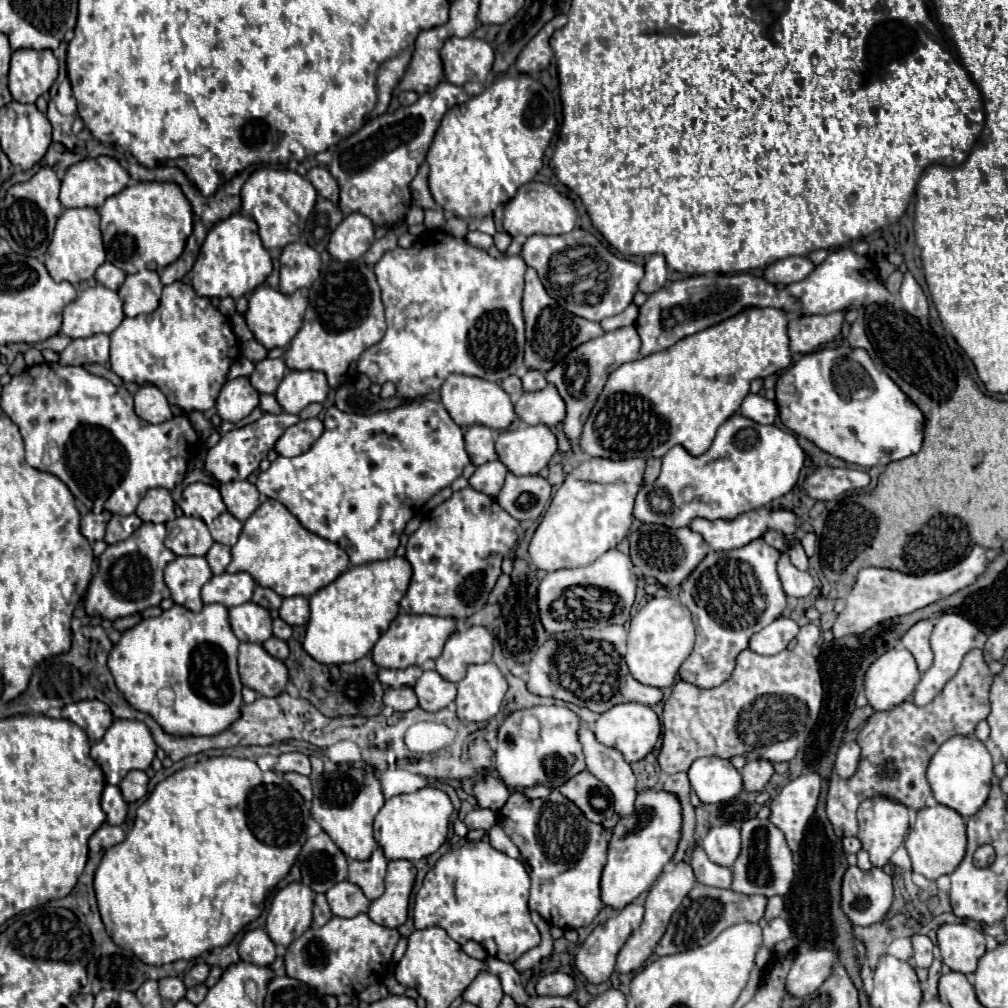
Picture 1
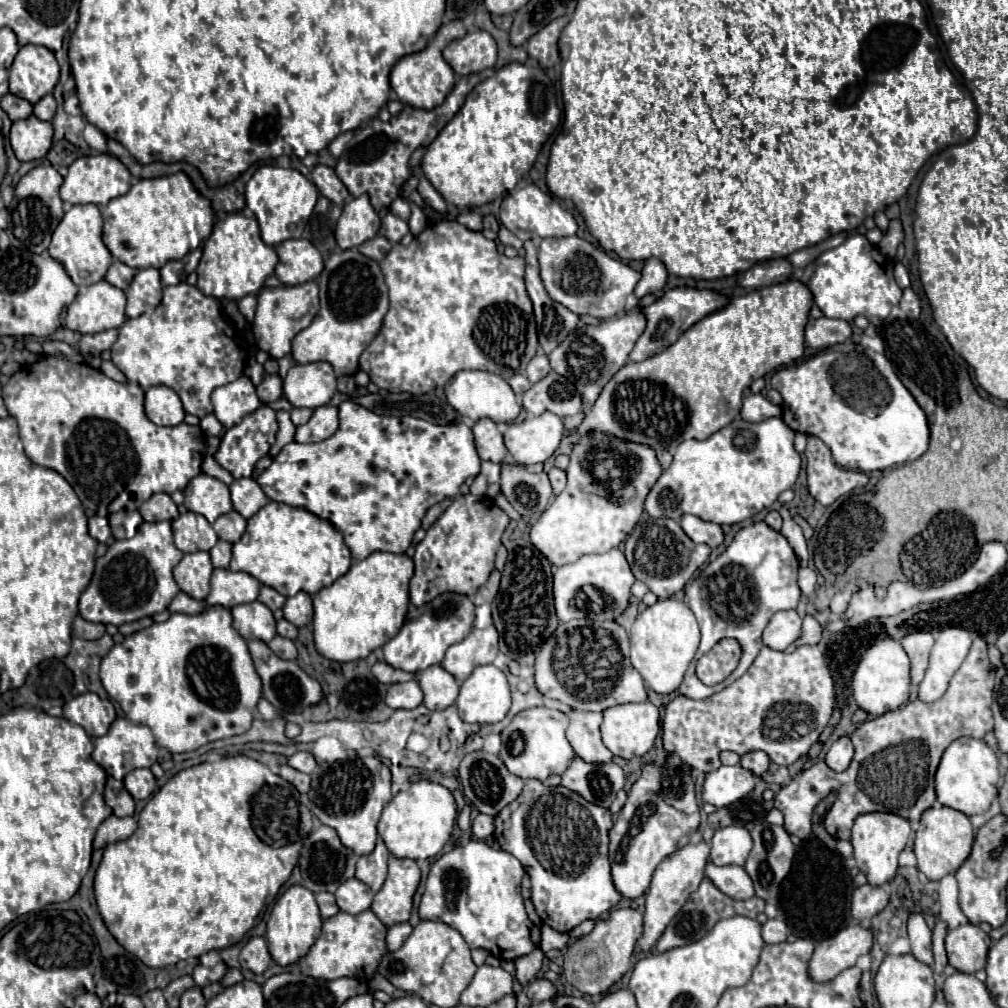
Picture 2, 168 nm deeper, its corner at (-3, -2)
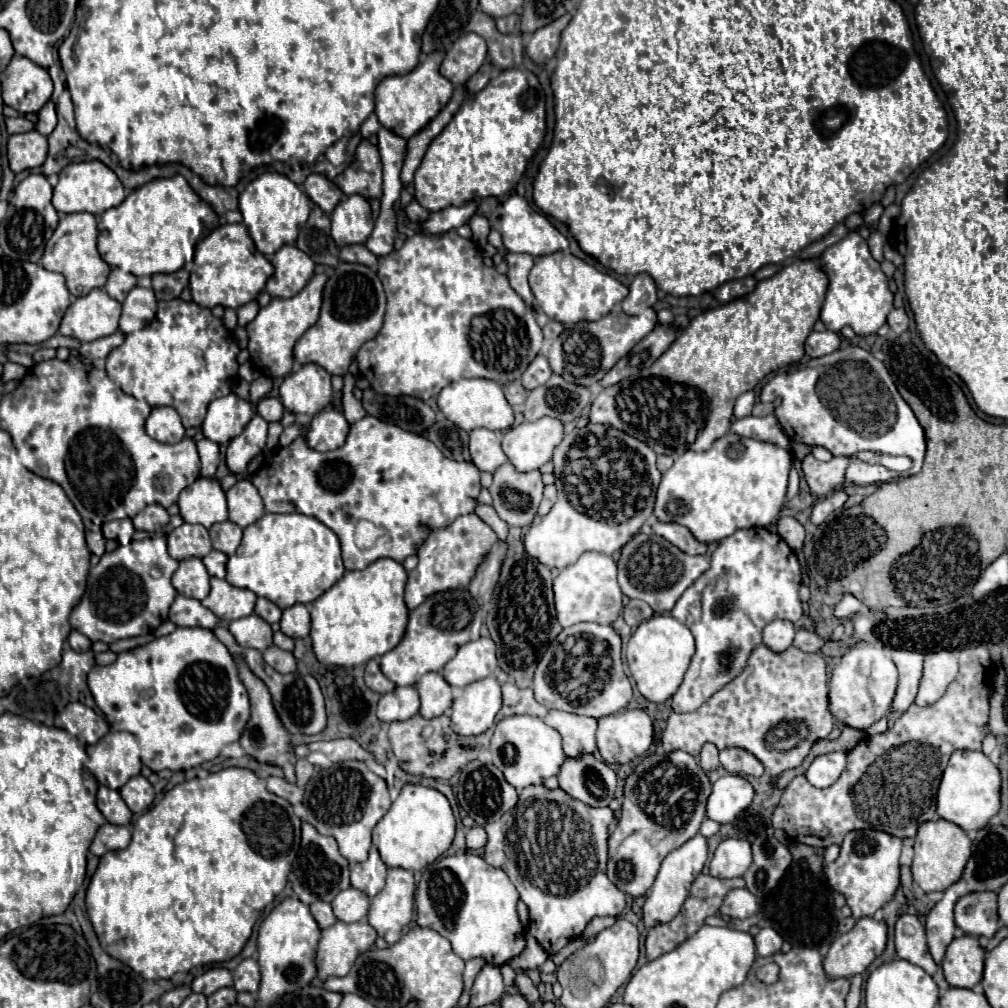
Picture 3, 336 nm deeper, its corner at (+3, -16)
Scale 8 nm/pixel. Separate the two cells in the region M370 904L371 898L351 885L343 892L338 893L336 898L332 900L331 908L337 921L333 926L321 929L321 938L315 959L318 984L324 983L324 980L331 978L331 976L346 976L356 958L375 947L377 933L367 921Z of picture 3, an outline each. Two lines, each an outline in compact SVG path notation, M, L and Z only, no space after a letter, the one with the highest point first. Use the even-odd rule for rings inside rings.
M349 886L332 900L331 908L337 921L352 923L367 920L371 898L366 893Z
M367 920L352 923L336 921L333 926L321 929L315 959L318 984L331 976L346 976L356 958L375 947L376 939L376 930Z

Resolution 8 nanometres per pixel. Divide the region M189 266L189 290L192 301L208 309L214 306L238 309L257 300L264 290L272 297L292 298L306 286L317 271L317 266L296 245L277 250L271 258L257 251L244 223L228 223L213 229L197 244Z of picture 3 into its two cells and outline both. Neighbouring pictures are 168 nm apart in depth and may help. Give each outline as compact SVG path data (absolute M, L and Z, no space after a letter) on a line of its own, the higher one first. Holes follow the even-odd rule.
M228 223L213 229L197 244L189 266L189 290L192 301L208 309L214 306L238 309L257 300L274 273L271 259L257 251L244 223Z
M296 245L280 248L270 259L274 273L268 279L265 290L272 297L289 299L296 296L317 271L311 256Z

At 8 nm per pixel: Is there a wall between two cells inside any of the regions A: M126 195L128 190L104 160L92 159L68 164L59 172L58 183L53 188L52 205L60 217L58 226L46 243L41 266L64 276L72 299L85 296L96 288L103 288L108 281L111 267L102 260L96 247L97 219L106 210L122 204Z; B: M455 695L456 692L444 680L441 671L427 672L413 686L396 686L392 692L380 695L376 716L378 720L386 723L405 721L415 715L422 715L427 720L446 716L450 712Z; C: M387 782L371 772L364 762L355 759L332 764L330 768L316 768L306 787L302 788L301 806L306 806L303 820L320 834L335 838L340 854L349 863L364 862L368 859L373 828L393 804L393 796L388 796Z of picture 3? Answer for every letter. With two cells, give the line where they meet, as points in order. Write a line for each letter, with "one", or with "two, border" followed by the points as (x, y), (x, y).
A: two, border (60, 216), (75, 211), (89, 211), (97, 218)
B: two, border (413, 685), (420, 700), (419, 714)
C: one

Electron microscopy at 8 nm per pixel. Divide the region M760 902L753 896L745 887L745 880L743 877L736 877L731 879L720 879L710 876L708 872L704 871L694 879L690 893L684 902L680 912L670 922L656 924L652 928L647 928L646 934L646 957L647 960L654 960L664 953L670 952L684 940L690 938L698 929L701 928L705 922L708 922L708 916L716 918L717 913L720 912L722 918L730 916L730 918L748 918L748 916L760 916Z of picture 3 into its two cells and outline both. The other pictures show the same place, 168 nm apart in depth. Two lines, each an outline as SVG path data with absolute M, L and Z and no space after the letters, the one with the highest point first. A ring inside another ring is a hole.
M706 871L700 873L700 875L694 879L694 882L692 882L688 898L686 898L677 916L675 916L673 920L670 920L670 922L656 924L656 926L652 926L652 928L647 928L645 941L647 960L654 960L655 958L663 956L664 953L670 952L676 948L676 946L684 943L684 940L690 938L695 932L698 932L698 929L701 928L705 922L710 920L708 916L716 918L727 892L741 887L745 887L743 877L720 879L710 876Z
M746 887L732 889L727 892L723 899L723 904L720 907L722 918L730 916L730 918L748 918L748 916L760 916L760 902L751 894Z

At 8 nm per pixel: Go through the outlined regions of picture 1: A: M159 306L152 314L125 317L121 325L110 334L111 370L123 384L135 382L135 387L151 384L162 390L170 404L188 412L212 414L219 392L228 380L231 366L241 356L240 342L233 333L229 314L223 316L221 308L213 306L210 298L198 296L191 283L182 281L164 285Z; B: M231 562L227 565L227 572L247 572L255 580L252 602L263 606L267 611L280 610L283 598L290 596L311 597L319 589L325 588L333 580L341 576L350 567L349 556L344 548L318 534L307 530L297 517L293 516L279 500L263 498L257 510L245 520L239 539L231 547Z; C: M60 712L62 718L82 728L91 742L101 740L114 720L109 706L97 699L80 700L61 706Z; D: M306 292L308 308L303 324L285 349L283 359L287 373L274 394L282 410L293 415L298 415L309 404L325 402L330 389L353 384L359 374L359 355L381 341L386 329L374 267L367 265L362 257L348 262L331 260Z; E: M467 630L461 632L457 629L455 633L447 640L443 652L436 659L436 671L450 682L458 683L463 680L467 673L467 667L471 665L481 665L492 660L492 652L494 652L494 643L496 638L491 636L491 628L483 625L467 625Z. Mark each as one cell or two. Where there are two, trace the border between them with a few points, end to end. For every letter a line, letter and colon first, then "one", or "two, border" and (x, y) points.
A: one
B: two, border (256, 585), (270, 587), (283, 597)
C: one
D: two, border (287, 370), (315, 369), (322, 371), (330, 388)
E: one

